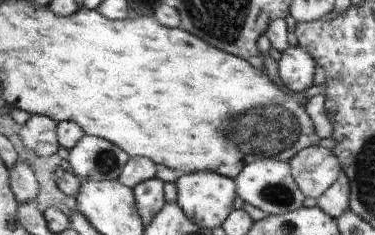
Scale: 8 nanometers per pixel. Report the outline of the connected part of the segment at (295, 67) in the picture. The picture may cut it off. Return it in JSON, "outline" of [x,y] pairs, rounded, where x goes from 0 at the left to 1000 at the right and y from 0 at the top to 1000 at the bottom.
{"outline":[[[771,196],[739,264],[752,353],[771,391],[797,396],[835,366],[845,281],[835,247],[797,196]]]}

